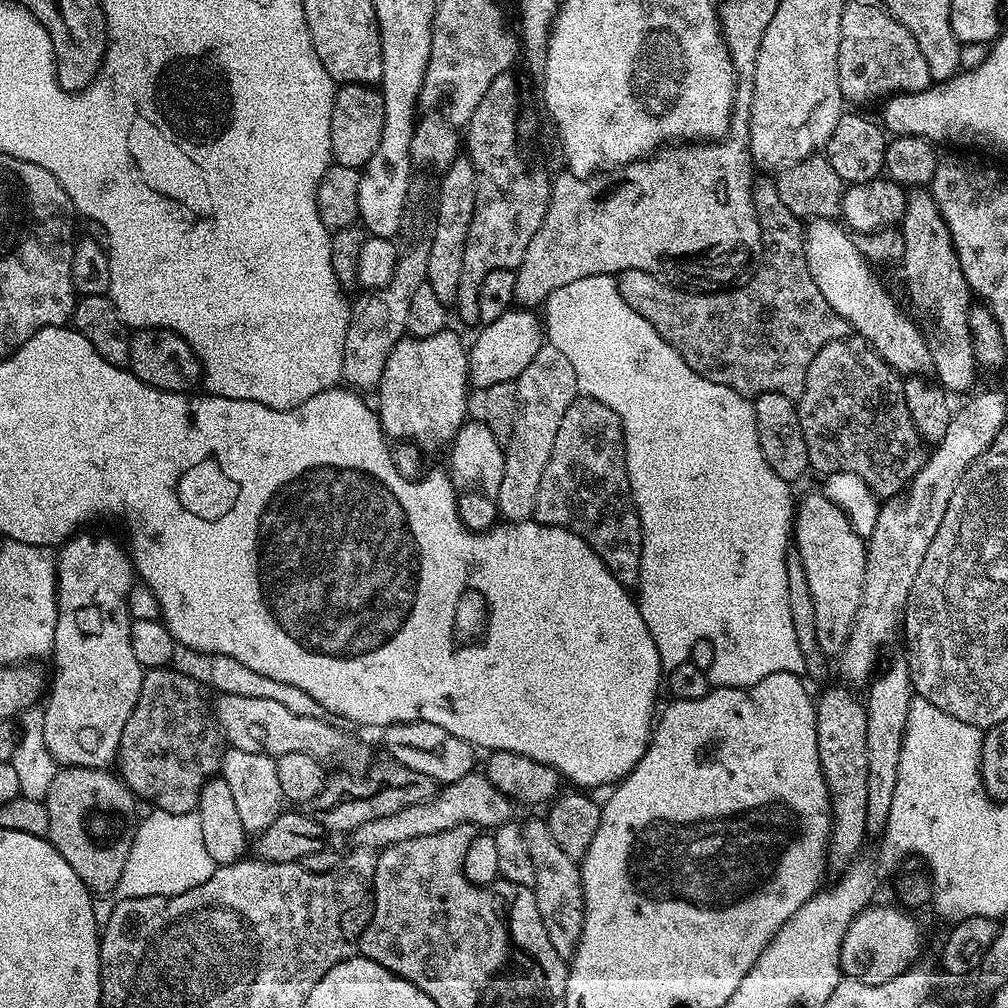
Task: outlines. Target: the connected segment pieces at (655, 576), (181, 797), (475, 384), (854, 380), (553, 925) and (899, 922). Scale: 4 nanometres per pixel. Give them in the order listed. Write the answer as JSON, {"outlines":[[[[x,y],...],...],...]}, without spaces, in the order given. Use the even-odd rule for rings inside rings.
{"outlines":[[[[590,275],[575,279],[569,285],[560,286],[550,294],[542,308],[545,312],[544,332],[551,347],[562,350],[574,368],[577,391],[596,401],[610,406],[623,424],[624,453],[627,458],[628,485],[632,487],[631,501],[640,515],[640,533],[642,534],[642,558],[640,559],[640,579],[638,603],[642,622],[658,646],[660,667],[671,670],[689,663],[689,656],[694,642],[709,639],[714,646],[714,662],[709,673],[709,683],[717,688],[753,688],[762,678],[779,672],[803,673],[802,651],[798,650],[794,634],[794,621],[790,618],[789,591],[787,589],[786,558],[790,551],[790,537],[794,532],[794,499],[789,481],[778,478],[774,470],[762,458],[762,446],[758,446],[756,429],[756,410],[751,399],[739,396],[730,386],[710,382],[702,378],[682,359],[672,346],[661,337],[650,322],[646,322],[637,311],[630,309],[622,298],[611,275]]],[[[167,668],[147,669],[138,702],[126,718],[118,753],[119,775],[132,795],[149,800],[153,809],[182,814],[195,809],[207,780],[217,775],[218,725],[213,709],[204,701],[201,681]]],[[[510,310],[479,329],[476,341],[468,348],[468,378],[473,389],[483,390],[503,380],[515,382],[534,362],[534,354],[542,346],[542,324],[536,315],[532,310]]],[[[851,339],[831,340],[822,346],[806,370],[804,389],[796,406],[802,434],[806,438],[808,462],[823,474],[849,472],[858,474],[879,498],[903,493],[926,461],[926,448],[906,406],[904,380],[901,373],[886,363],[863,343],[851,344]]],[[[547,819],[523,821],[522,833],[526,854],[530,854],[530,862],[534,864],[534,882],[531,889],[536,895],[542,926],[546,926],[546,938],[550,938],[550,946],[554,946],[560,956],[571,957],[576,951],[576,943],[580,941],[584,925],[584,891],[577,861],[572,860],[570,854],[565,854],[558,847],[558,842],[554,842],[554,834],[550,834]]],[[[876,904],[865,908],[852,920],[841,946],[840,966],[847,977],[868,985],[880,985],[915,963],[918,930],[915,924],[902,914],[904,912],[898,910]]]]}

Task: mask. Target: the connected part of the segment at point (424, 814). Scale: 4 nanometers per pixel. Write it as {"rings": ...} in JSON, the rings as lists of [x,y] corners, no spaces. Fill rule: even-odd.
{"rings":[[[473,770],[453,784],[443,785],[436,795],[428,800],[417,800],[414,804],[405,804],[382,818],[374,818],[370,822],[362,822],[351,833],[350,840],[356,848],[383,850],[398,842],[406,842],[410,838],[422,838],[426,834],[442,834],[442,830],[450,830],[454,826],[474,824],[480,830],[495,830],[513,819],[513,801],[502,795],[490,783],[483,771]]]}

